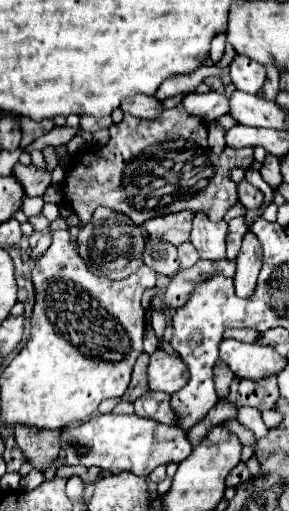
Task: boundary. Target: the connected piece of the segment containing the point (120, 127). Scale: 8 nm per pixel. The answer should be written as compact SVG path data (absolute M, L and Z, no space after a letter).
M178 104L172 110L164 110L156 120L142 120L124 114L120 124L110 126L110 142L106 146L92 146L82 154L76 154L74 166L66 174L66 184L62 188L64 200L70 202L72 210L78 214L80 222L86 224L92 218L92 212L98 206L114 208L124 212L136 224L142 224L154 216L164 216L180 210L204 212L212 222L220 222L226 210L238 200L236 184L228 178L228 172L234 166L248 168L254 160L252 148L230 148L226 146L222 154L214 154L208 146L208 128L206 122L198 116L192 116Z

